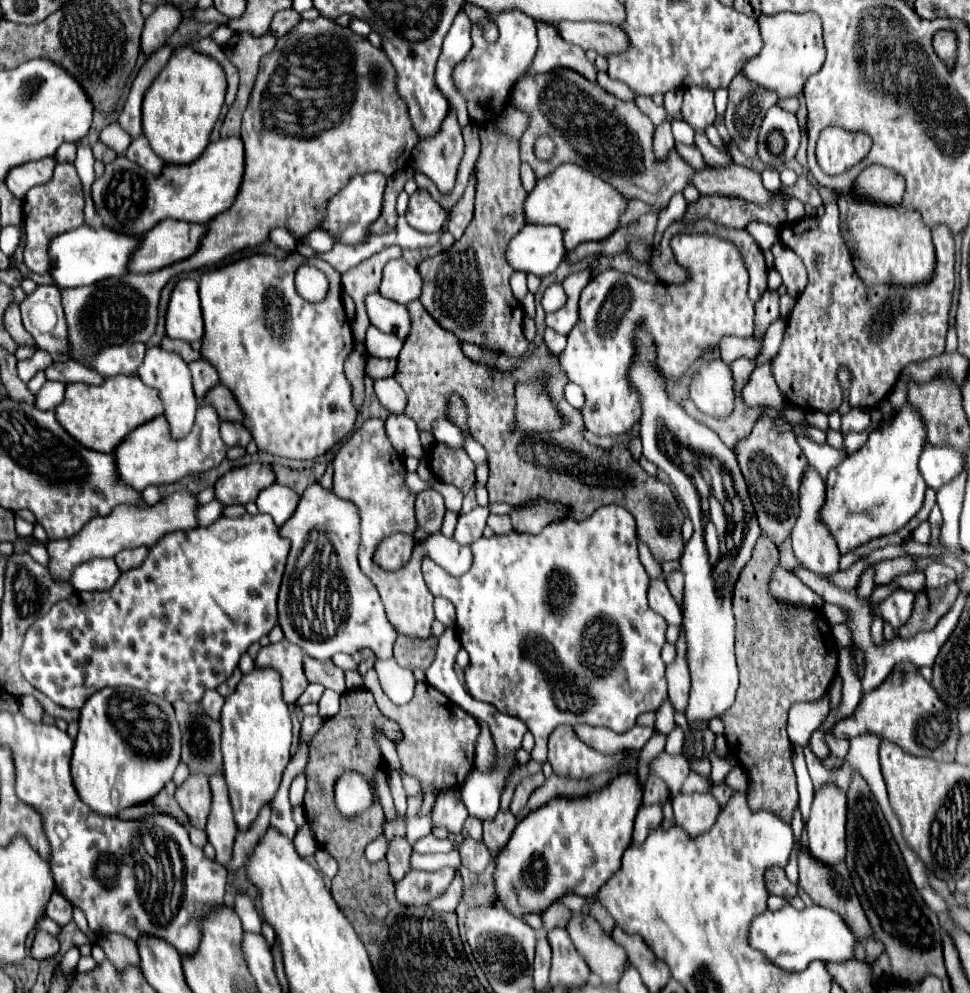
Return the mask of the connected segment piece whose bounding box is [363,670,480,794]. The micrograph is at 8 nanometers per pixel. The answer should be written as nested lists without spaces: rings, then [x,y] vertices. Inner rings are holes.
[[[374,670],[363,676],[363,683],[374,694],[380,712],[400,726],[402,736],[396,744],[396,752],[404,772],[420,780],[422,794],[426,794],[428,788],[436,788],[438,792],[462,788],[470,774],[470,758],[474,758],[474,746],[480,734],[478,722],[454,702],[440,698],[440,692],[426,682],[416,684],[414,698],[406,706],[396,706],[390,702],[390,698],[382,692]]]

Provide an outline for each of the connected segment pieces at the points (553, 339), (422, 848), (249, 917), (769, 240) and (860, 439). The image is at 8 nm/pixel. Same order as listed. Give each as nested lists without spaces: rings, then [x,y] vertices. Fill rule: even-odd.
[[[546,328],[546,334],[544,334],[544,344],[548,346],[550,354],[554,356],[560,354],[564,348],[566,348],[566,336],[554,332],[552,328]]]
[[[430,834],[430,836],[424,836],[424,838],[416,840],[414,850],[420,852],[420,854],[428,854],[428,852],[452,852],[454,844],[448,838],[446,840],[438,840],[438,838],[434,838]]]
[[[238,890],[234,894],[234,902],[236,902],[236,914],[240,916],[242,920],[242,926],[244,930],[248,932],[258,932],[260,934],[260,926],[262,926],[262,918],[254,906],[254,900],[250,898],[248,892],[244,890]]]
[[[754,220],[754,222],[750,222],[750,224],[746,226],[746,232],[756,240],[756,244],[758,244],[762,250],[770,250],[770,246],[772,246],[774,242],[778,242],[778,230],[776,230],[774,226],[766,224],[766,222]]]
[[[871,423],[868,429],[864,432],[854,432],[854,430],[844,432],[844,450],[846,450],[848,454],[854,454],[856,450],[860,450],[860,448],[864,446],[866,438],[868,438],[870,432],[872,432],[874,429],[875,426]]]

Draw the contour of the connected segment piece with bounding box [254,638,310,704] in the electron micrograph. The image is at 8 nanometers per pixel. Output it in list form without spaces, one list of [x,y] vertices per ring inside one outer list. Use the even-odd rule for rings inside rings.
[[[286,638],[270,644],[266,648],[260,650],[260,654],[256,656],[256,666],[266,668],[272,666],[282,674],[282,690],[284,690],[284,700],[288,704],[294,704],[296,698],[306,690],[306,686],[310,684],[306,674],[304,674],[304,652],[300,646],[288,642]]]

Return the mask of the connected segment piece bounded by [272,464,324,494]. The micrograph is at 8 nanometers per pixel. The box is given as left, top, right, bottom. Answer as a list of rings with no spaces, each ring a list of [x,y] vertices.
[[[276,464],[272,468],[274,468],[276,482],[296,490],[298,494],[302,494],[306,486],[310,486],[324,474],[324,464],[316,464],[316,468],[308,468],[308,470],[290,470],[290,468],[282,468]]]

